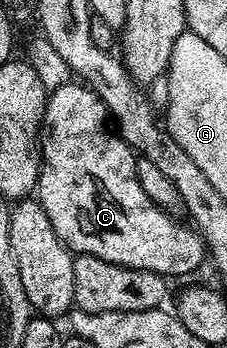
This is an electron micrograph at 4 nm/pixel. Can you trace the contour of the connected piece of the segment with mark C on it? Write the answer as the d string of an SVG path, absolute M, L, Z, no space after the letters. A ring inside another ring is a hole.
M69 81L51 90L47 96L46 114L42 117L42 170L38 176L36 200L48 214L52 231L56 231L67 249L78 255L92 255L96 259L104 259L129 269L147 269L170 279L196 272L202 260L205 262L208 257L202 234L193 227L185 229L178 225L182 223L156 207L152 199L144 195L144 187L140 187L140 179L136 175L138 161L134 150L108 124L108 110L103 101L89 86L75 83Z

